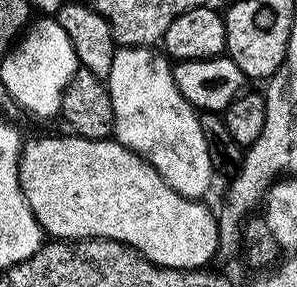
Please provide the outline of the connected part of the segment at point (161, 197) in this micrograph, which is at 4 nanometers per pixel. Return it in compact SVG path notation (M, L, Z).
M64 133L65 135L53 135L50 139L33 139L24 144L21 148L21 160L17 168L19 169L19 185L23 189L23 197L27 197L27 205L31 205L31 213L39 221L42 232L54 240L59 239L114 239L124 243L127 247L132 247L147 261L151 261L160 267L170 267L180 271L196 271L205 269L210 266L209 263L219 251L219 236L217 234L217 215L209 207L204 207L204 202L196 199L188 199L181 196L167 181L160 176L159 172L148 163L147 160L141 159L131 149L125 148L123 144L117 142L113 137L107 139L84 139L81 135Z

